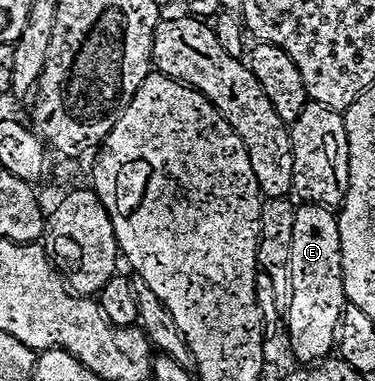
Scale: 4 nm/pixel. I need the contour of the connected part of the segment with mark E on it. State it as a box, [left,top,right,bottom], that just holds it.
[286,204,346,364]

